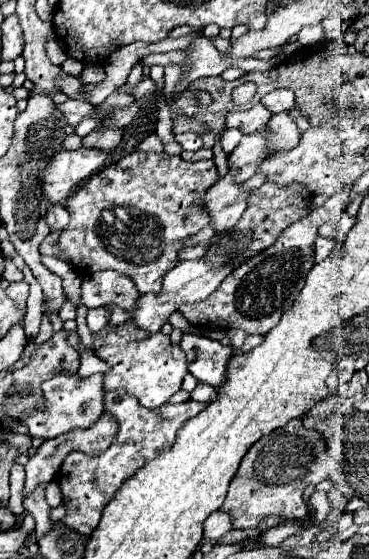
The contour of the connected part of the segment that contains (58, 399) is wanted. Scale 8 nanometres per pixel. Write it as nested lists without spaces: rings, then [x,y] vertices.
[[[61,373],[53,379],[41,383],[43,391],[43,409],[33,407],[19,415],[19,425],[27,427],[31,437],[39,439],[55,439],[57,435],[65,435],[73,429],[89,429],[103,413],[103,375],[95,373],[91,377],[79,377],[77,373]]]

